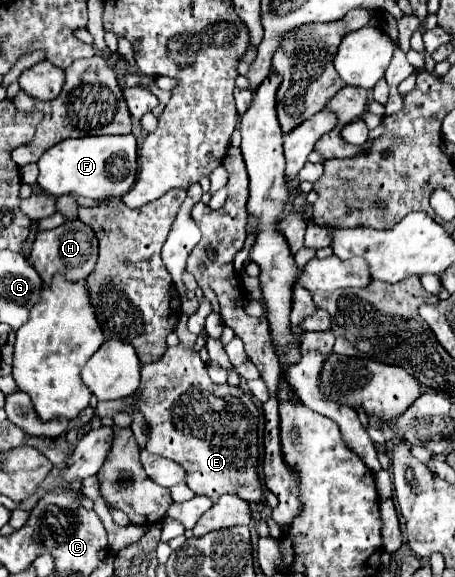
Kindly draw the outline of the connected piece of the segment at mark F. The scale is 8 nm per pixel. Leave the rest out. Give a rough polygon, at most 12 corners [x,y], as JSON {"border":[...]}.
{"border":[[68,138],[38,160],[44,194],[122,198],[136,138]]}

